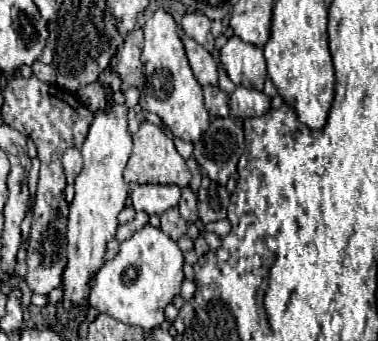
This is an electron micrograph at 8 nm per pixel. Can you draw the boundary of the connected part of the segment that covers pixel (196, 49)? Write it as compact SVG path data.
M181 35L181 39L185 43L185 51L197 81L201 85L217 85L219 71L217 71L217 61L213 59L213 55L207 49L203 49L199 43L195 43L191 37Z

